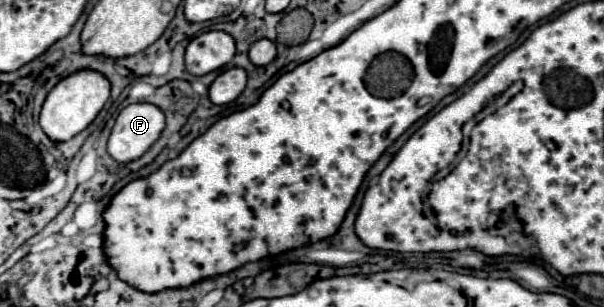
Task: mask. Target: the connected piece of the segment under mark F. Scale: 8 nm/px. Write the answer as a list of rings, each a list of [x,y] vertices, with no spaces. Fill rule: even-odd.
[[[136,103],[122,109],[108,139],[108,153],[118,163],[140,159],[160,137],[165,115],[150,103]]]

